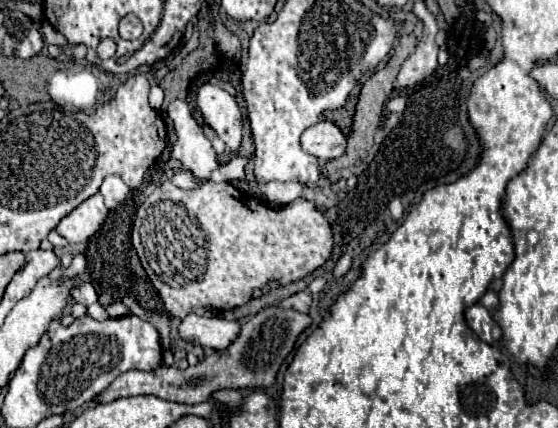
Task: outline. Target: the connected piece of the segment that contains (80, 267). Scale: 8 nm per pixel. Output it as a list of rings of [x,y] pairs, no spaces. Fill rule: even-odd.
[[[84,253],[77,254],[70,266],[63,271],[61,278],[72,278],[76,275],[84,274],[87,268],[87,259]]]

